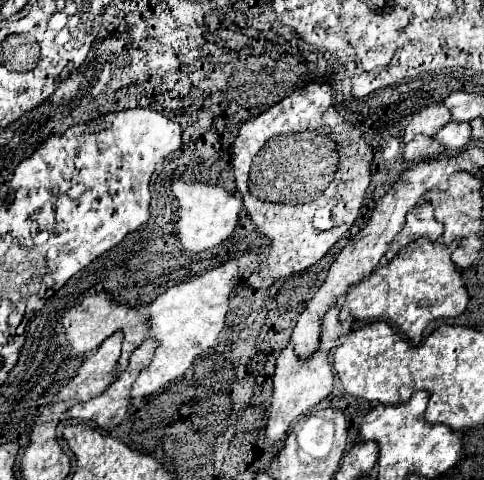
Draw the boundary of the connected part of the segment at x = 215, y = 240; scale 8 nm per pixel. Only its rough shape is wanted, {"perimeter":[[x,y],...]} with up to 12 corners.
{"perimeter":[[188,182],[178,218],[186,252],[224,242],[242,198]]}

